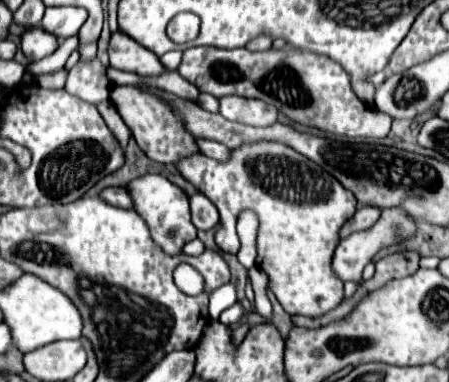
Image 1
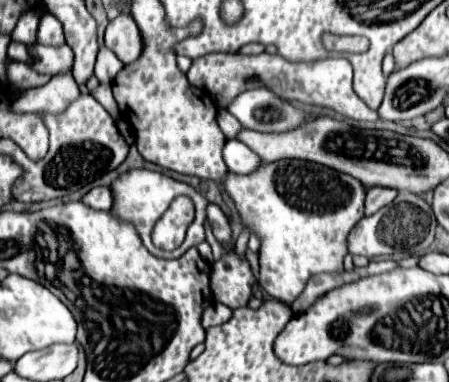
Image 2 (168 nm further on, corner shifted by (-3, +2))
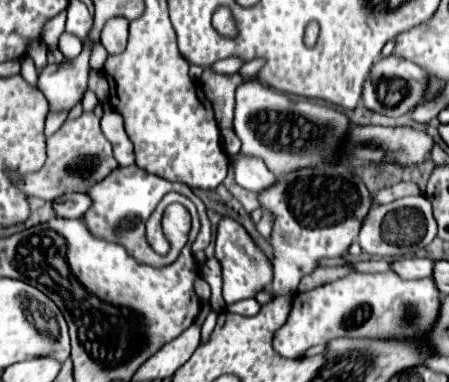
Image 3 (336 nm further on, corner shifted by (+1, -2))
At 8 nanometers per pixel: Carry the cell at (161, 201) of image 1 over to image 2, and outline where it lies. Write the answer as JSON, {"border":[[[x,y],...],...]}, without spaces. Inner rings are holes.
{"border":[[[132,168],[132,172],[122,172],[112,184],[112,196],[116,196],[116,204],[112,204],[112,214],[120,216],[120,220],[128,220],[132,222],[132,226],[136,228],[138,236],[142,238],[142,244],[148,248],[148,252],[152,252],[154,256],[158,258],[178,258],[182,256],[190,246],[198,246],[200,242],[204,242],[204,220],[206,220],[206,206],[208,206],[208,200],[196,192],[190,184],[184,184],[184,182],[178,182],[166,174],[160,174],[160,172],[152,172],[152,170],[144,170],[144,168]],[[176,196],[188,196],[192,198],[194,206],[196,206],[196,220],[188,226],[188,232],[186,232],[186,240],[182,242],[180,248],[176,248],[174,252],[164,252],[164,250],[158,250],[152,240],[150,240],[150,232],[156,224],[156,220],[168,210],[168,204],[176,198]]]}

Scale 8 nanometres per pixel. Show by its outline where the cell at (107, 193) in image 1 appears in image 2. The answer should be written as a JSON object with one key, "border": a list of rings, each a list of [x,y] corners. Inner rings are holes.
{"border":[[[108,186],[92,188],[88,194],[82,196],[82,204],[88,204],[96,210],[110,210],[112,208],[112,194]]]}

